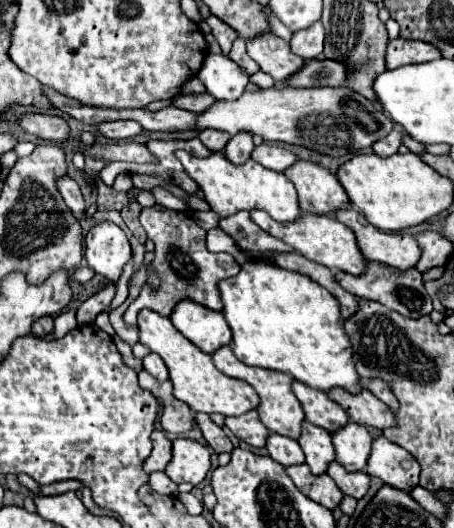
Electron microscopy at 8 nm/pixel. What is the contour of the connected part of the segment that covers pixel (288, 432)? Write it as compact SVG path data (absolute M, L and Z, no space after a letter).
M223 346L219 348L213 356L213 362L215 366L231 376L231 378L241 378L245 382L249 382L249 386L253 386L253 390L259 394L261 398L261 404L257 408L259 412L259 418L261 422L275 434L281 434L281 436L287 436L287 438L293 438L293 440L299 440L301 436L301 424L305 420L305 414L303 414L303 408L299 404L299 400L295 398L293 390L291 390L291 384L293 384L293 378L291 376L285 376L281 372L269 372L265 368L249 368L247 364L241 364L237 360L237 356L233 356L233 350L229 346Z

